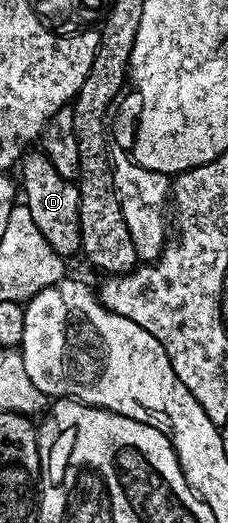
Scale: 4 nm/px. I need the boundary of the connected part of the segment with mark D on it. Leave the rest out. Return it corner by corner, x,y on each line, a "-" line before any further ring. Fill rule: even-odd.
28,152
21,159
23,182
21,178
21,198
29,208
33,221
37,224
50,248
64,260
70,254
80,253
83,241
79,231
79,188
72,179
63,178
42,152

